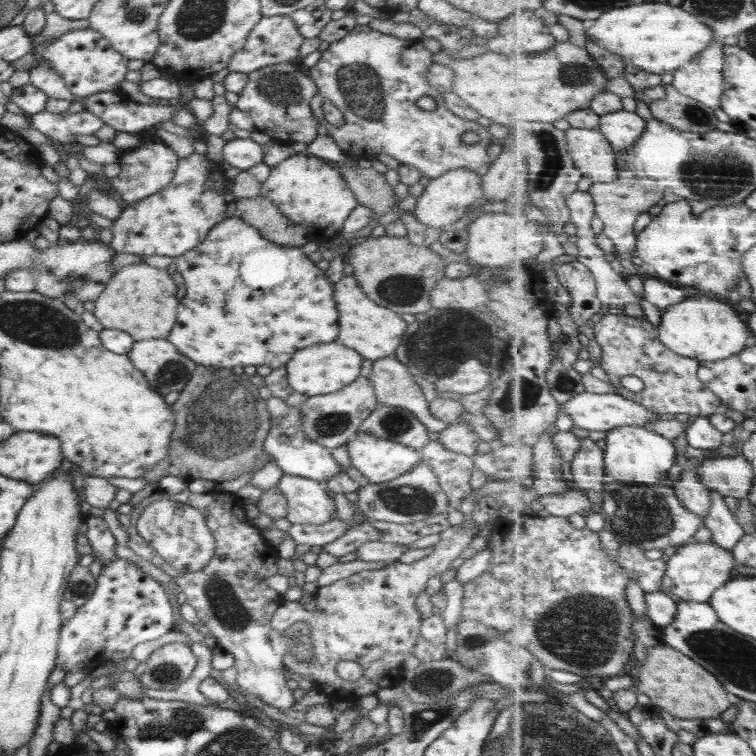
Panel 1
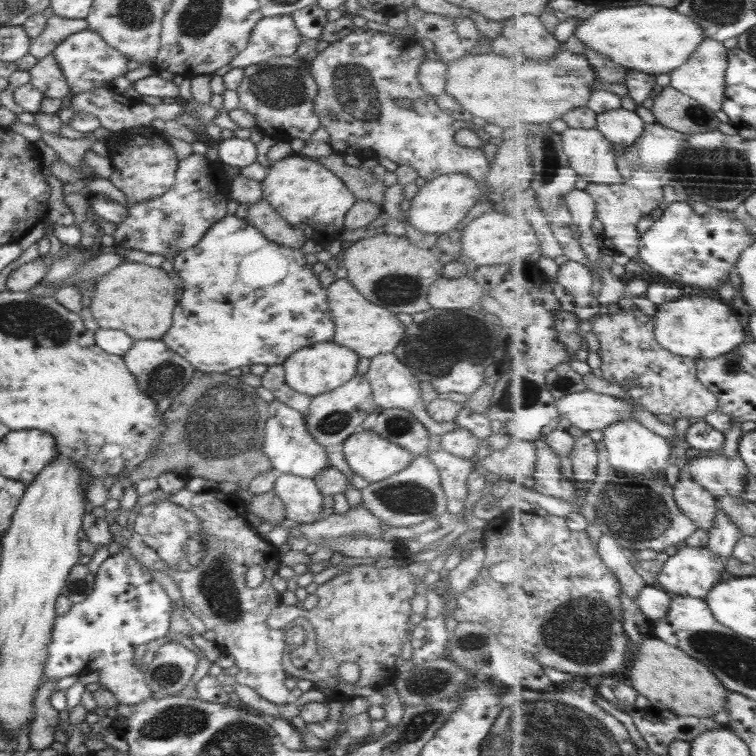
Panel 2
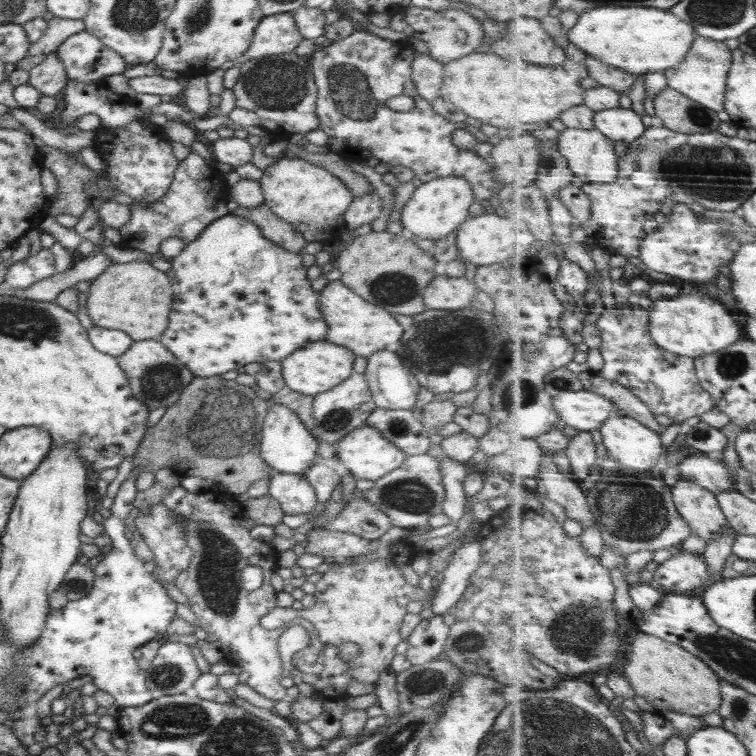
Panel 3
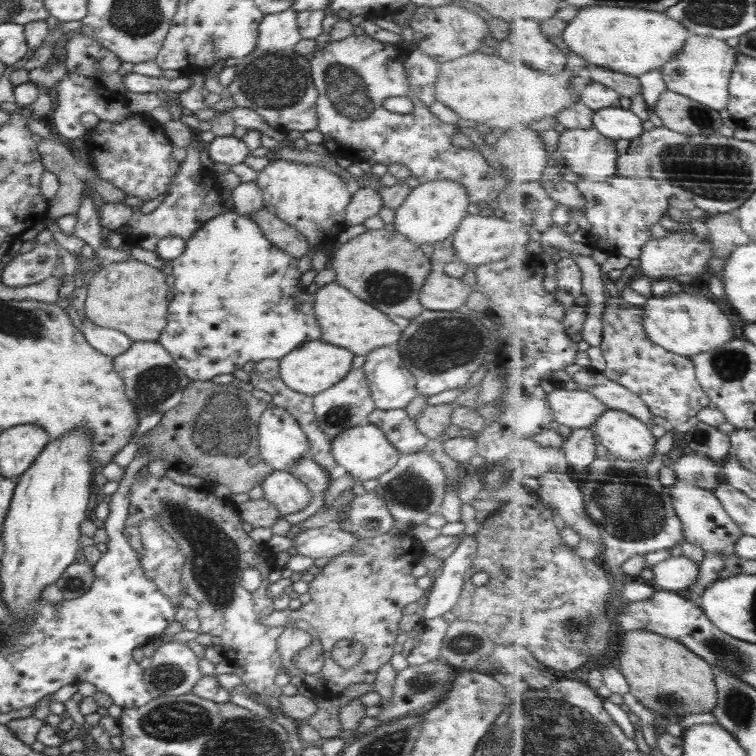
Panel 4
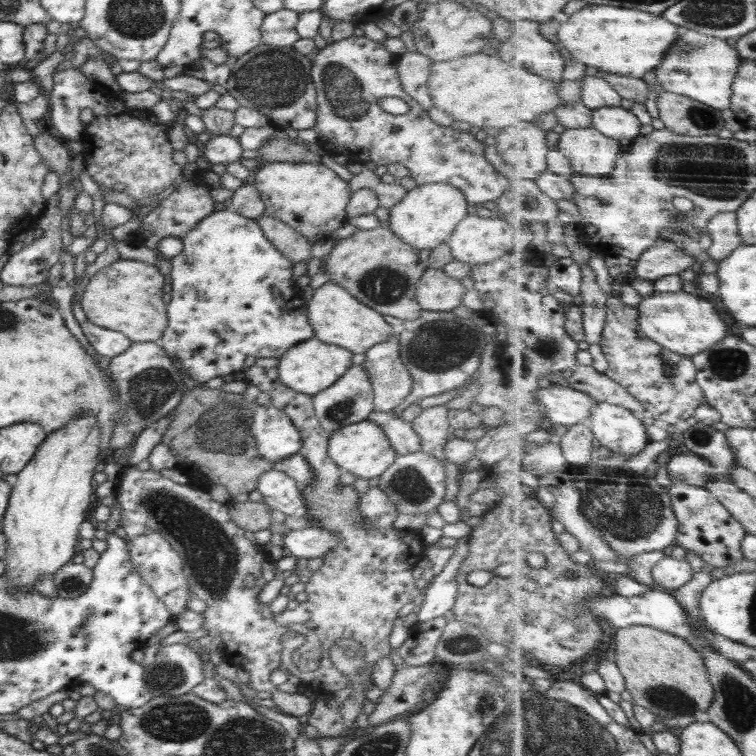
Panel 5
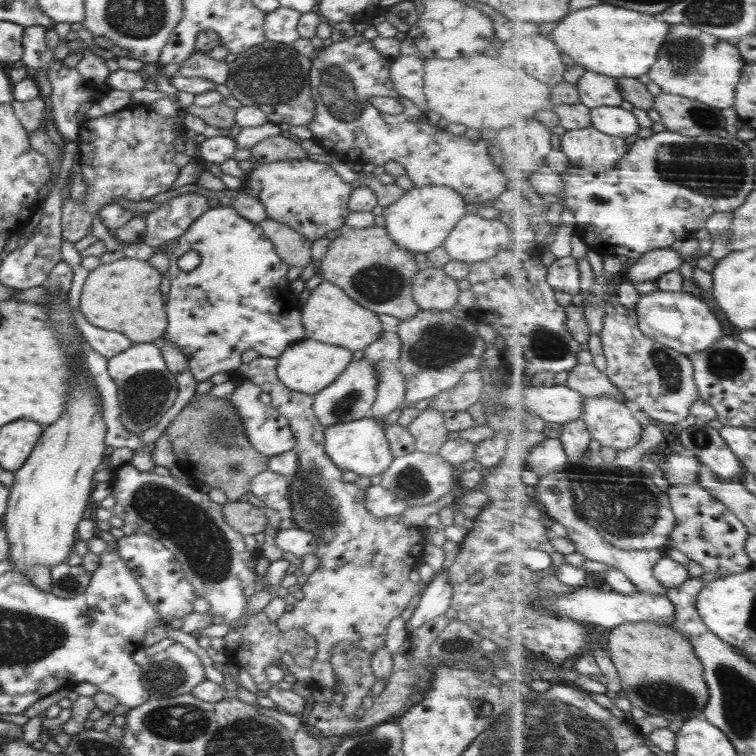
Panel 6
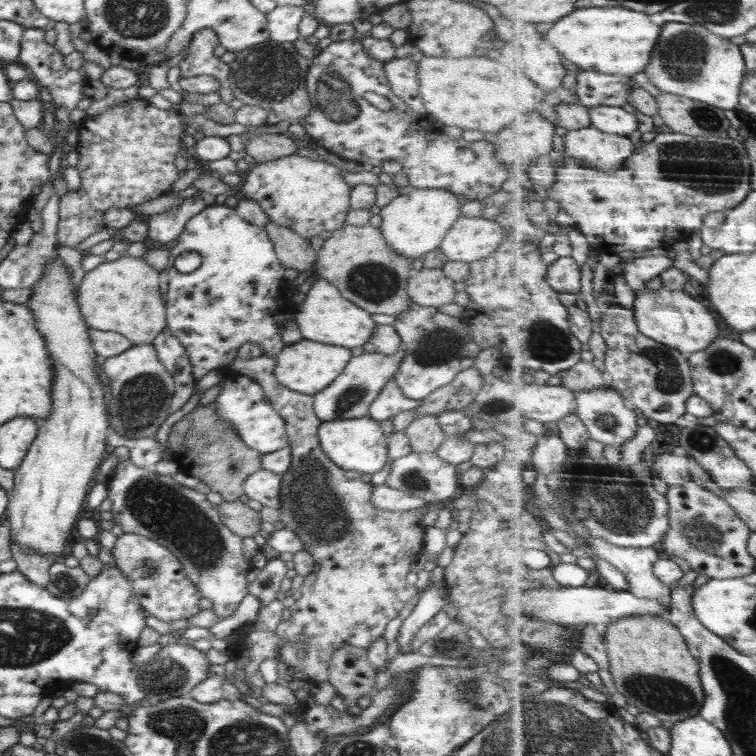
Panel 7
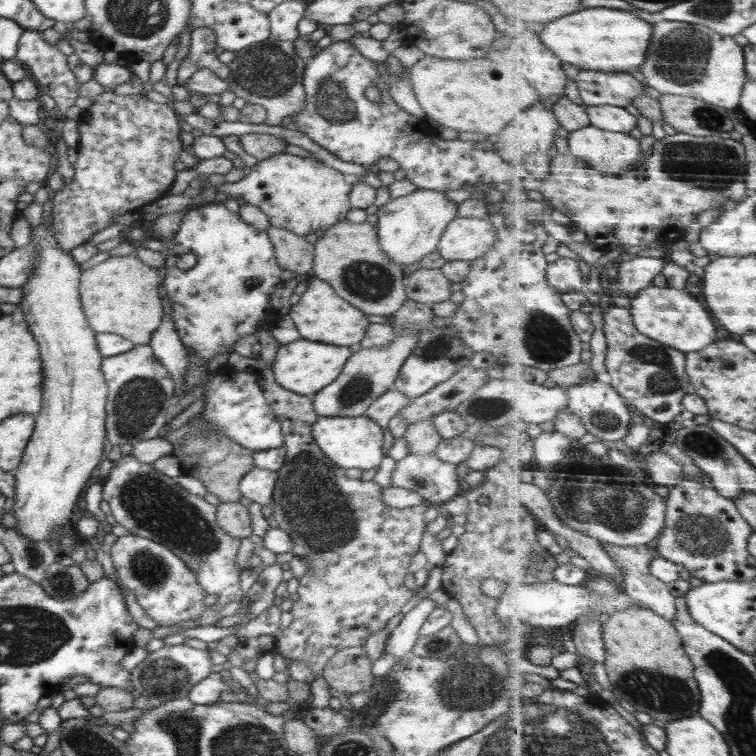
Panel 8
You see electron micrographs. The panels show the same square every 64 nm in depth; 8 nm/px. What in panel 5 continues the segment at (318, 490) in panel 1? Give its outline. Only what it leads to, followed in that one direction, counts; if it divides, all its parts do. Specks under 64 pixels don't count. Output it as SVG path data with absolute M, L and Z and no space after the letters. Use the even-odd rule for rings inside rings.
M274 468L260 474L256 490L263 495L264 503L287 516L303 516L306 499L294 478Z

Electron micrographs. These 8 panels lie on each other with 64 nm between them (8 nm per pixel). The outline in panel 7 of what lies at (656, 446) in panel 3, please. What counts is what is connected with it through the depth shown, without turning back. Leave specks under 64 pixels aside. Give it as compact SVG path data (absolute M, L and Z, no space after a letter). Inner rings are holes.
M613 387L576 391L577 415L586 423L594 440L619 448L638 436L639 414L626 406L626 398Z

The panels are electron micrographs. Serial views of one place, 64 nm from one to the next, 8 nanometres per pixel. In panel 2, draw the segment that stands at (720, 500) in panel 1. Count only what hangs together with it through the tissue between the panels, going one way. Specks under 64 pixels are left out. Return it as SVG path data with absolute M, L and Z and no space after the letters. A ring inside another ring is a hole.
M718 509L716 525L710 532L708 547L718 555L718 557L730 558L734 556L738 542L742 540L744 531L738 527L736 521L724 509Z

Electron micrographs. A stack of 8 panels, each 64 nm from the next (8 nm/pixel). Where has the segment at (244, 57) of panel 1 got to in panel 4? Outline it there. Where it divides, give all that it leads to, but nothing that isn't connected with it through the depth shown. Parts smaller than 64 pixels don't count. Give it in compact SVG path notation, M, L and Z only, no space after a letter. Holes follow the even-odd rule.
M289 9L285 12L263 16L258 27L256 52L289 52L294 44L302 40L298 30L297 12Z

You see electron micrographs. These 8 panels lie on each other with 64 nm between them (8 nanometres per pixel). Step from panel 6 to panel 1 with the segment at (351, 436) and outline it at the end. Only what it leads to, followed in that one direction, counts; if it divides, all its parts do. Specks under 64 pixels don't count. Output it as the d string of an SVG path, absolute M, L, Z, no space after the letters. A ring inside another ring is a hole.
M357 432L346 445L351 466L357 468L371 484L398 479L421 462L421 455L416 449L364 432Z

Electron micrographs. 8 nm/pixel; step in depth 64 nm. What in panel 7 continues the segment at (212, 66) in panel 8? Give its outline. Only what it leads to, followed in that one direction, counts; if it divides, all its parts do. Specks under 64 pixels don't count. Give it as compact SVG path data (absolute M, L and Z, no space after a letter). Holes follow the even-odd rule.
M212 29L196 32L190 42L188 53L180 62L180 77L212 76L220 83L225 81L230 75L230 67L214 55L216 46L220 46L220 41Z

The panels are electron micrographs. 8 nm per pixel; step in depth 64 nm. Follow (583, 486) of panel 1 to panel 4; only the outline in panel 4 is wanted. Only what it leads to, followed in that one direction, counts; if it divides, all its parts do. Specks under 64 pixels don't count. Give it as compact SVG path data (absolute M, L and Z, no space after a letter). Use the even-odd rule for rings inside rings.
M576 428L567 438L563 450L578 474L588 474L596 460L597 434L594 428Z

